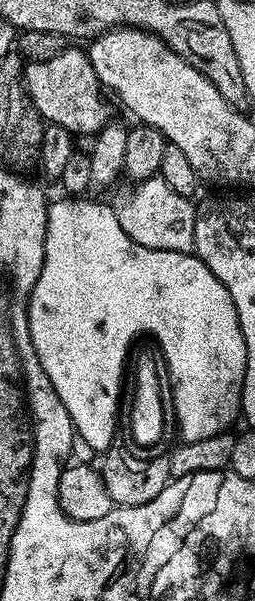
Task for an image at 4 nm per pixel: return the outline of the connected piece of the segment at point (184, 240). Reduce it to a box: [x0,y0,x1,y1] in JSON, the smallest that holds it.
[112,175,195,253]

